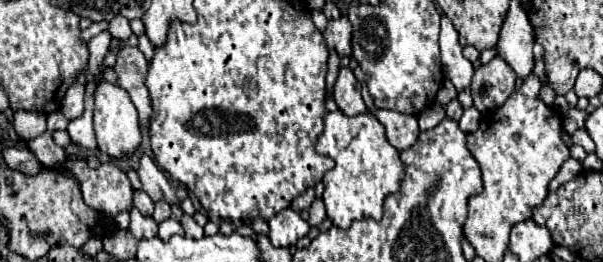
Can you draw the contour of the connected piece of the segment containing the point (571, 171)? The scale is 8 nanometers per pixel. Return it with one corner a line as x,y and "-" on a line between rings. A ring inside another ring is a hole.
567,158
567,160
563,162
563,166
561,166
559,174
551,180
551,184
549,184
549,192
555,192
555,190
557,190
559,186
563,186
565,182
573,180
579,172
581,172
581,162
573,160
573,158

